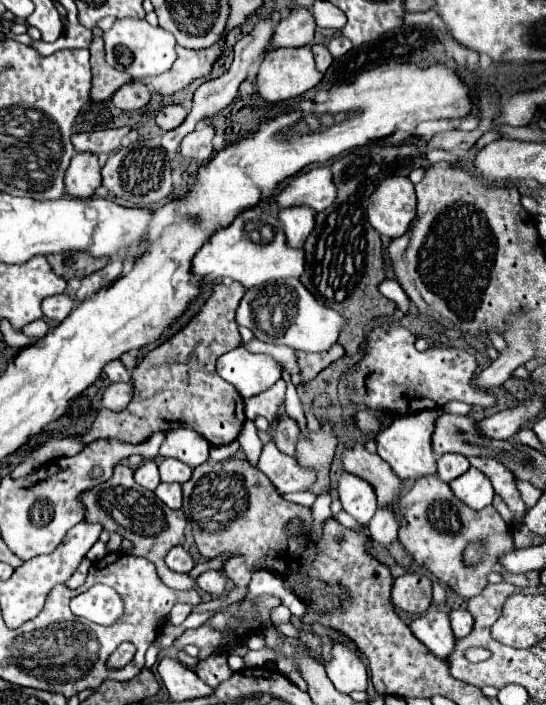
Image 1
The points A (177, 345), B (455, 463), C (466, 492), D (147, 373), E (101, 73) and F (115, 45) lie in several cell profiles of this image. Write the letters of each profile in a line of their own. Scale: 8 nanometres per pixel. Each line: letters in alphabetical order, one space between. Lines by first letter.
A D
B
C
E
F

